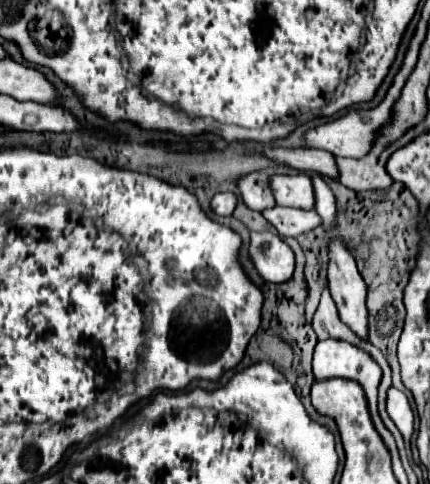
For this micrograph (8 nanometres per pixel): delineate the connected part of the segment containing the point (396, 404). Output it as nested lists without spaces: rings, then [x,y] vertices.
[[[393,386],[387,390],[387,414],[403,434],[405,444],[409,444],[409,438],[413,434],[413,412],[407,396]]]

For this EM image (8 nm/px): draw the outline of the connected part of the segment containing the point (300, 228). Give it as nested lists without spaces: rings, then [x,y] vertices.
[[[275,206],[273,210],[265,210],[263,216],[277,228],[281,236],[289,236],[289,238],[297,238],[299,234],[311,232],[317,226],[321,226],[321,218],[315,210]]]

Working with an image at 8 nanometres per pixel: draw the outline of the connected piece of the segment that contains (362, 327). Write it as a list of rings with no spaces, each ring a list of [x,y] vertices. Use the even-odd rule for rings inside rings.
[[[335,240],[329,248],[329,292],[335,300],[341,322],[347,324],[361,340],[367,340],[367,288],[355,266],[355,258],[341,240]]]

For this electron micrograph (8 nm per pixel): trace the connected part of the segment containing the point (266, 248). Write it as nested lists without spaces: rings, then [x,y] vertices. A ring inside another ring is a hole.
[[[251,232],[249,256],[267,282],[287,282],[293,276],[293,250],[273,232]]]

